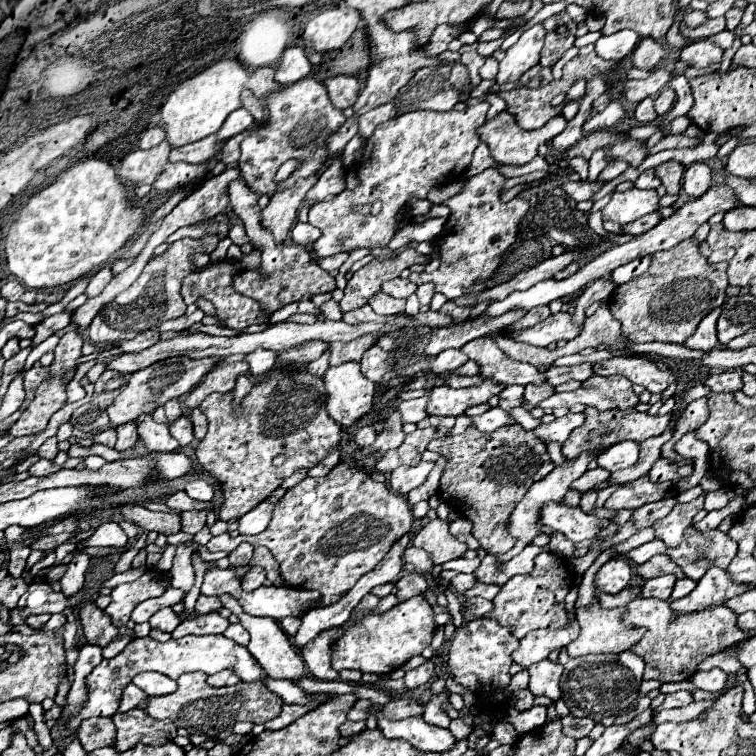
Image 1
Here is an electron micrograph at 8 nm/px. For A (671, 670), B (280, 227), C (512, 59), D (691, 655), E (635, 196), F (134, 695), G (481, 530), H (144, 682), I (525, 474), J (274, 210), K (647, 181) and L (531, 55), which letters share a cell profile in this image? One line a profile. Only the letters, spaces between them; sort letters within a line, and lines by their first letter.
A D
B J
C L
E
F
G I
H
K

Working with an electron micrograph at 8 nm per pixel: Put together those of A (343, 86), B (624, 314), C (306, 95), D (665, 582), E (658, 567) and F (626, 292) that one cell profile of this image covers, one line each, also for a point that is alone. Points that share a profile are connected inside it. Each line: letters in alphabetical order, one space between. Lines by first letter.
A
B F
C
D
E

